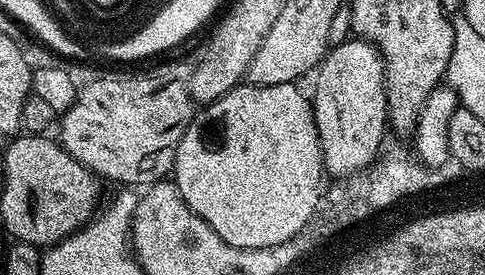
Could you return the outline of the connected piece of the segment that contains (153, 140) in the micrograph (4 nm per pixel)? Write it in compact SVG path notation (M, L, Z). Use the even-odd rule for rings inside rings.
M168 62L161 68L157 74L108 74L105 78L96 78L88 87L81 89L76 95L76 100L69 110L63 111L62 117L58 122L58 141L66 152L70 152L70 156L74 160L78 160L87 170L99 176L101 179L109 178L112 182L121 182L119 185L124 188L147 188L153 182L161 181L165 177L164 174L173 169L176 161L176 149L182 140L182 136L186 132L186 128L194 117L194 99L192 96L192 71L191 65L187 66L184 62Z

